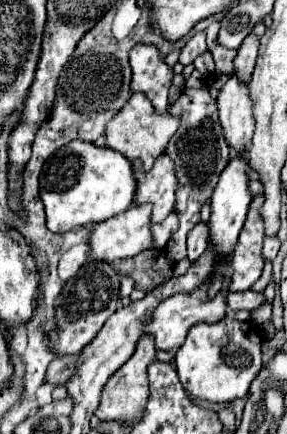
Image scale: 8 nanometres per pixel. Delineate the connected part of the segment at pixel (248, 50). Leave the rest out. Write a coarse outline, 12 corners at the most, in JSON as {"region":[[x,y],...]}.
{"region":[[259,22],[237,50],[235,72],[249,82],[261,34]]}

